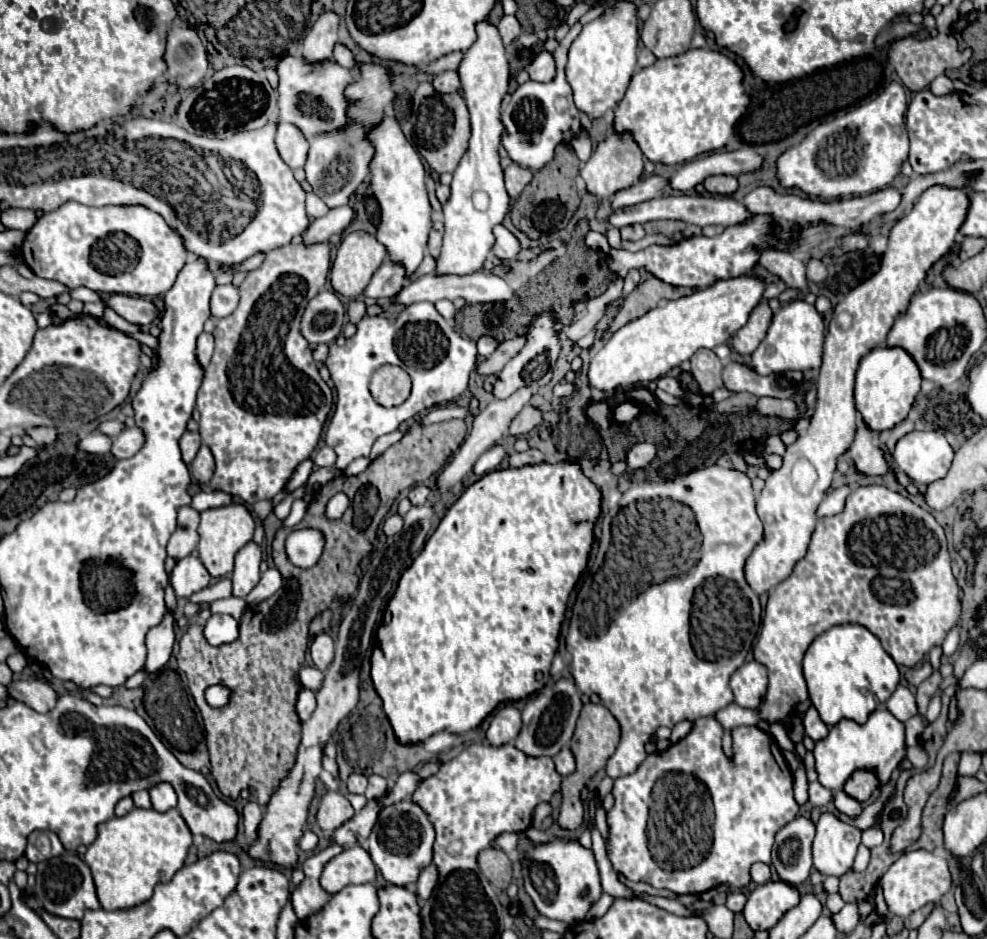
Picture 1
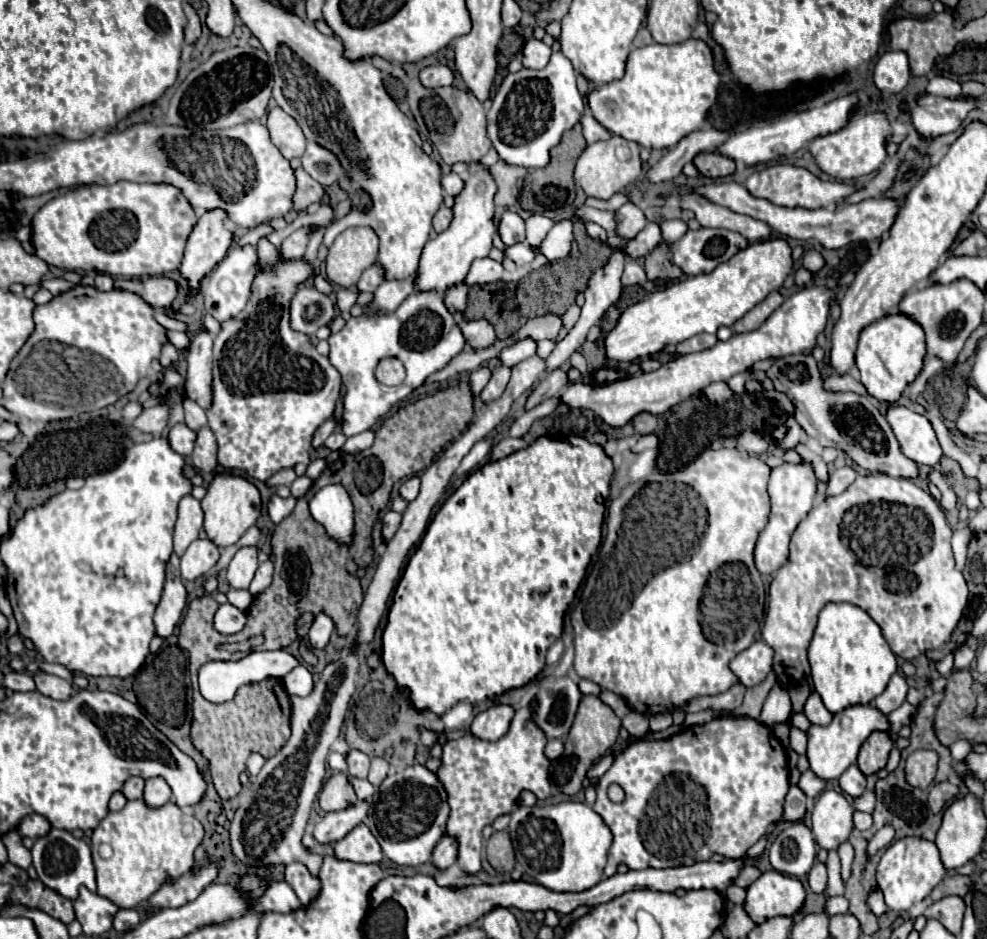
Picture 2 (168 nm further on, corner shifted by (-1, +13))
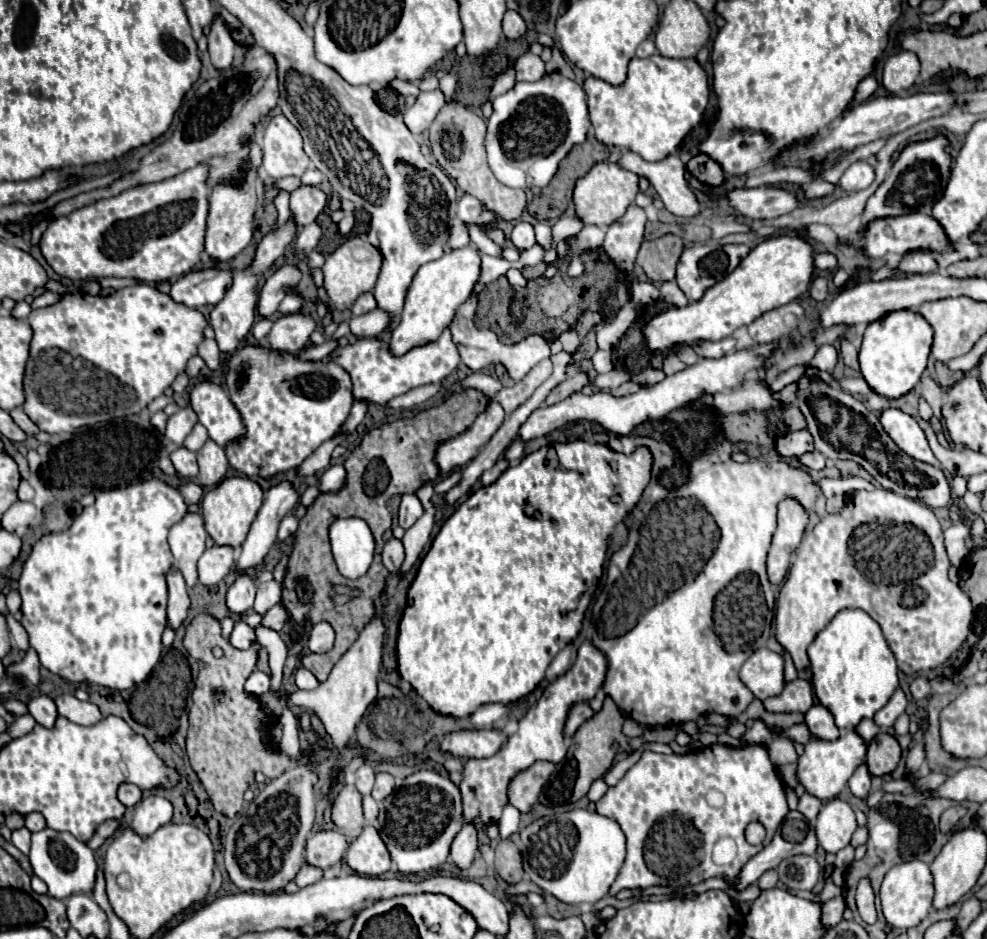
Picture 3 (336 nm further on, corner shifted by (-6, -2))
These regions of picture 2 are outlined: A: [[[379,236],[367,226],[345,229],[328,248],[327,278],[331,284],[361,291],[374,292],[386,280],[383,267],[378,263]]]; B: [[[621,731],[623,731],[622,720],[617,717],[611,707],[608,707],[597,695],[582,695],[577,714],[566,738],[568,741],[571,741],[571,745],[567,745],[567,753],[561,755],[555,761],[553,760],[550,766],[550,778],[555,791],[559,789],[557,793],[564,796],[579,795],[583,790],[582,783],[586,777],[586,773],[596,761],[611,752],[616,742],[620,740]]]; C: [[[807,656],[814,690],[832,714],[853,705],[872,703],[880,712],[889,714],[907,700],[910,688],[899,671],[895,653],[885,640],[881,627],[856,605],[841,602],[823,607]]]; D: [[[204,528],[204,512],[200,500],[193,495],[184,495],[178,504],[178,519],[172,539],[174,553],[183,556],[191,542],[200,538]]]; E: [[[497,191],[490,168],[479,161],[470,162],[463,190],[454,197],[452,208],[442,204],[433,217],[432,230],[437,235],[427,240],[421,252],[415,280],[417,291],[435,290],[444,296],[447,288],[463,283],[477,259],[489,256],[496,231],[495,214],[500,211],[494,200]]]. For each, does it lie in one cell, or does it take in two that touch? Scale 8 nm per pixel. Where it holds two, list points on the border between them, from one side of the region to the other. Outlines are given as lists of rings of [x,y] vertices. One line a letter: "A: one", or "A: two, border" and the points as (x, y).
A: two, border (377, 262), (373, 262), (360, 275), (355, 288)
B: one
C: two, border (898, 671), (887, 681), (886, 686), (873, 702)
D: one
E: two, border (451, 208), (452, 218), (449, 224), (437, 234)

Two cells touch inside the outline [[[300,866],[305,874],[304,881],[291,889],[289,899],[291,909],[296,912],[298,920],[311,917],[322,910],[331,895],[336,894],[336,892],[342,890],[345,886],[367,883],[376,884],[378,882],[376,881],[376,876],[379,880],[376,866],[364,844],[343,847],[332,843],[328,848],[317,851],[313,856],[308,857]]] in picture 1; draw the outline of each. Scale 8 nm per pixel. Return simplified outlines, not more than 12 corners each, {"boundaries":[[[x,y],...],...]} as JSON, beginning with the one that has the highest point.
{"boundaries":[[[332,843],[300,865],[304,881],[291,889],[298,920],[311,917],[331,895],[320,884],[327,862],[343,846]],[[364,844],[344,847],[324,866],[328,894],[376,884],[379,874]]]}

